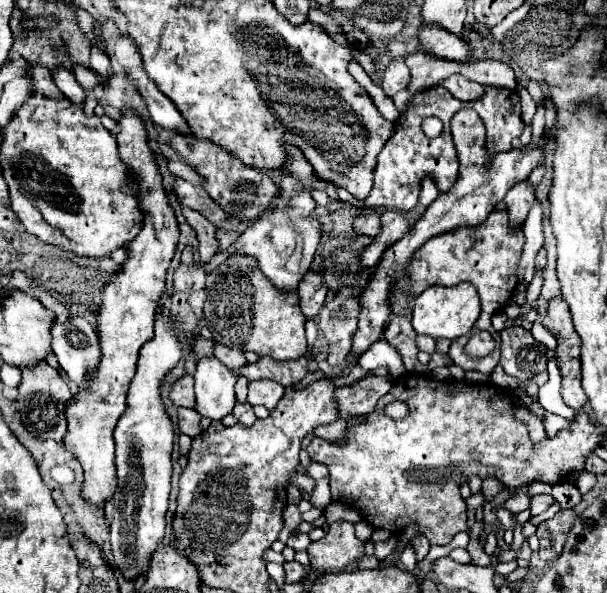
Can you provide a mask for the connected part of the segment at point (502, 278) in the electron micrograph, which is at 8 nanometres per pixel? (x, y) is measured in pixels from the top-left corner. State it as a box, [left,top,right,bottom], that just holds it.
[408,210,524,374]

